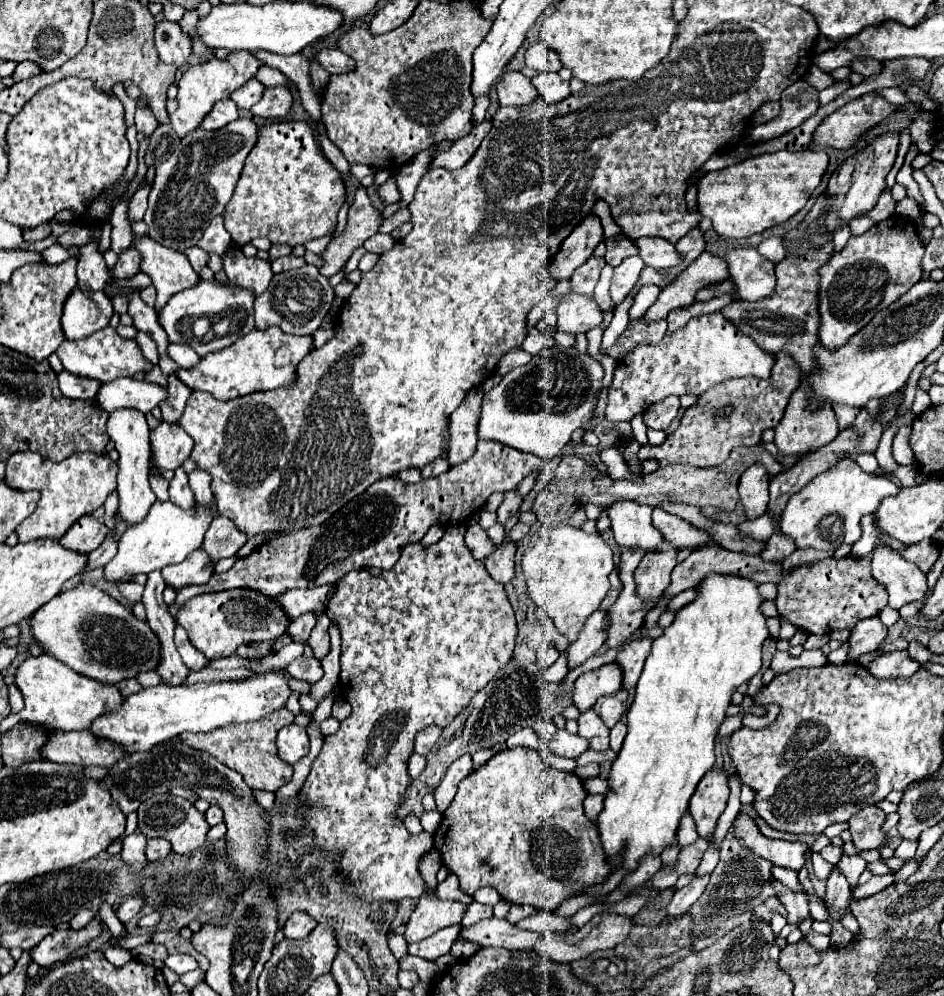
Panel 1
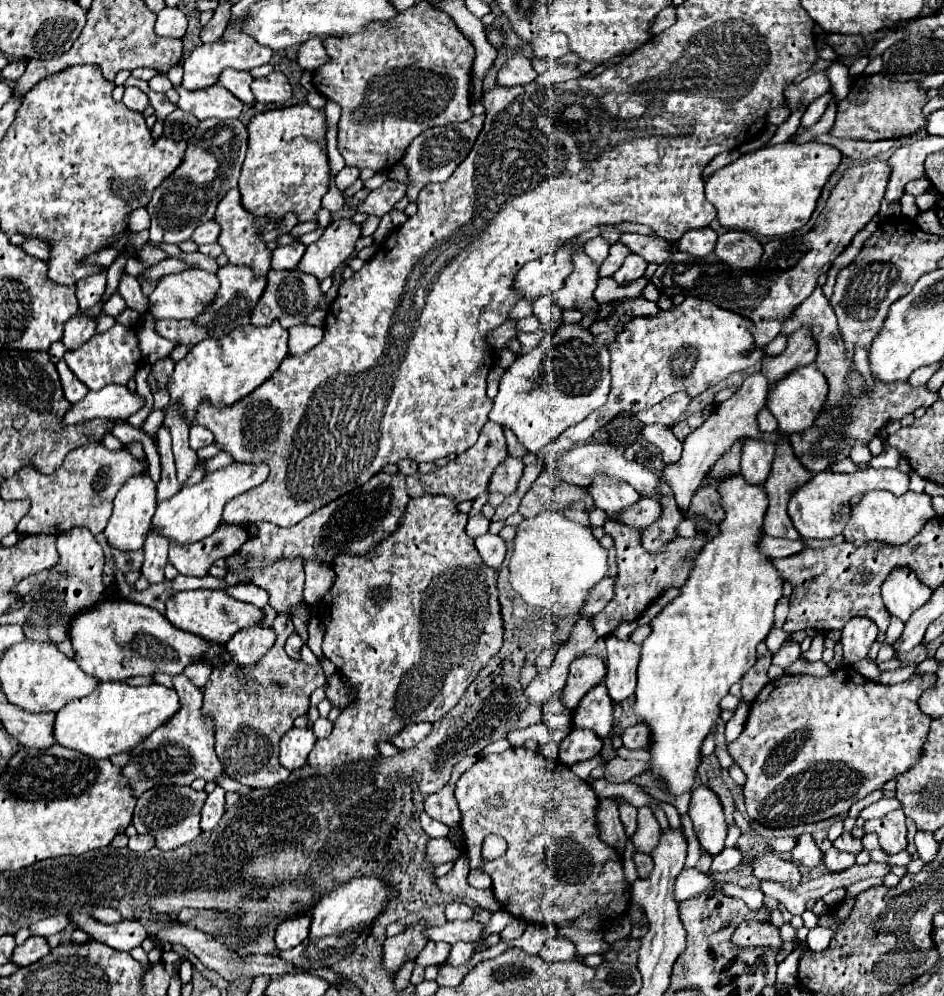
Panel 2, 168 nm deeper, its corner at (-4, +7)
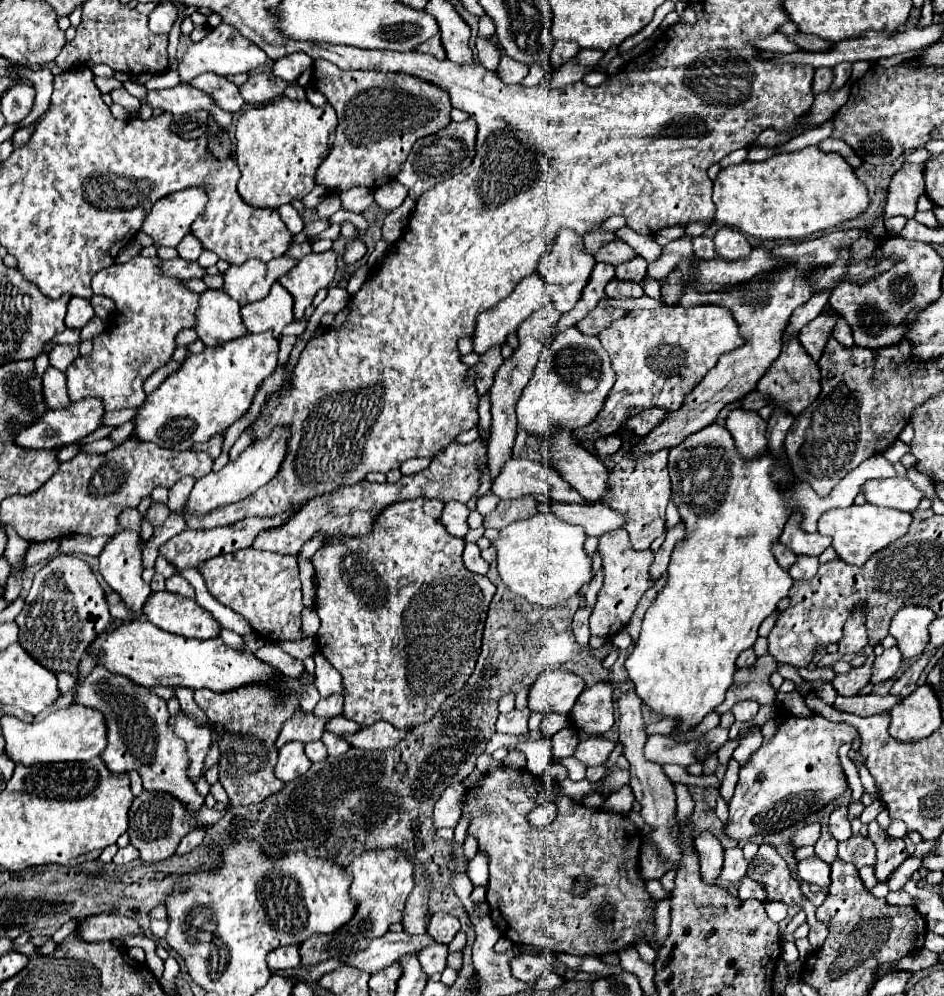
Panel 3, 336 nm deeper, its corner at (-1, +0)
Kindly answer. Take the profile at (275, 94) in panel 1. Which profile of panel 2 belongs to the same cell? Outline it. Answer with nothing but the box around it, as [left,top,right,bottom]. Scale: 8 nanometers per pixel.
[250,72,292,104]

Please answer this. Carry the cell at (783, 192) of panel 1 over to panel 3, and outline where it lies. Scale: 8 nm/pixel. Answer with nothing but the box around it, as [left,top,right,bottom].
[713,147,869,239]

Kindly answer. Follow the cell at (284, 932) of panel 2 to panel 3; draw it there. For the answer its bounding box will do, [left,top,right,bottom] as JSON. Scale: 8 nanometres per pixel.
[267,947,301,969]

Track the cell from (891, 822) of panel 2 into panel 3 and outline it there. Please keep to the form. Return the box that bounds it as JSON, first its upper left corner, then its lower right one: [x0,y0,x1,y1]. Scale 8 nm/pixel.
[869,821,909,881]

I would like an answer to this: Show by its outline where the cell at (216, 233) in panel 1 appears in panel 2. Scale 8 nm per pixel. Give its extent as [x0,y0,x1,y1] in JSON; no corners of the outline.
[192,220,220,246]

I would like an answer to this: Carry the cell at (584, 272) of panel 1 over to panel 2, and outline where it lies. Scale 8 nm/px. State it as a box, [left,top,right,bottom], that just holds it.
[584,236,610,266]

